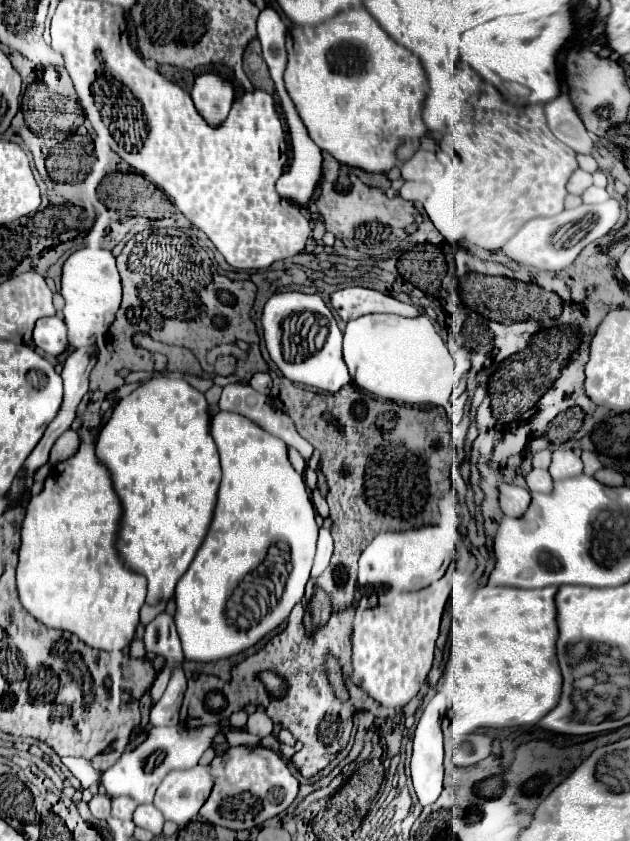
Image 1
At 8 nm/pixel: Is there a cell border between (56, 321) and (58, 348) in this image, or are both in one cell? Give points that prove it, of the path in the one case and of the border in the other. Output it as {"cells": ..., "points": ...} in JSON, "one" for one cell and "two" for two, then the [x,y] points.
{"cells":"one","points":[[55,345]]}

